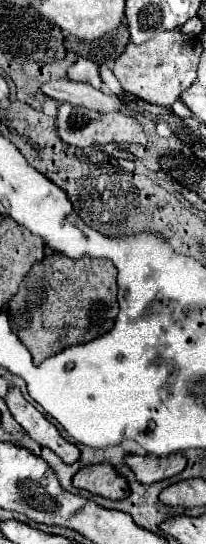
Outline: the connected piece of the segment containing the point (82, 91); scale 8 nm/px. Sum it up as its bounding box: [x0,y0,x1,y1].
[41,78,125,112]

